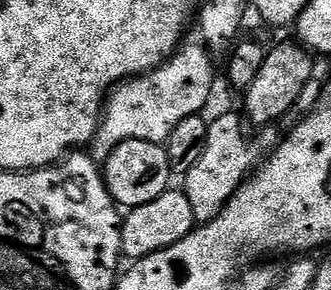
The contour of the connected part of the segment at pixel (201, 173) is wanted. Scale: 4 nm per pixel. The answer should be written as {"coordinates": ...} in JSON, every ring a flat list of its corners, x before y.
{"coordinates":[[241,113,238,114,222,114,219,118,209,119,210,127,204,152,200,155,200,161,192,164,192,168,188,168,184,176,184,189,188,204,192,204,195,223,211,222,259,165,260,157,258,158,257,152,246,147,246,134,242,131,244,118]]}

